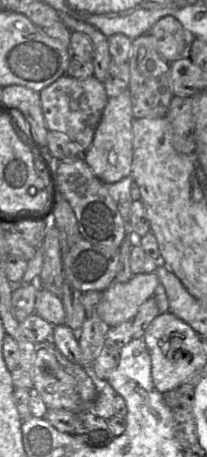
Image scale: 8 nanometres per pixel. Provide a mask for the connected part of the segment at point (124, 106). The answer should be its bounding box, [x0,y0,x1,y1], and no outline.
[84,91,133,184]

